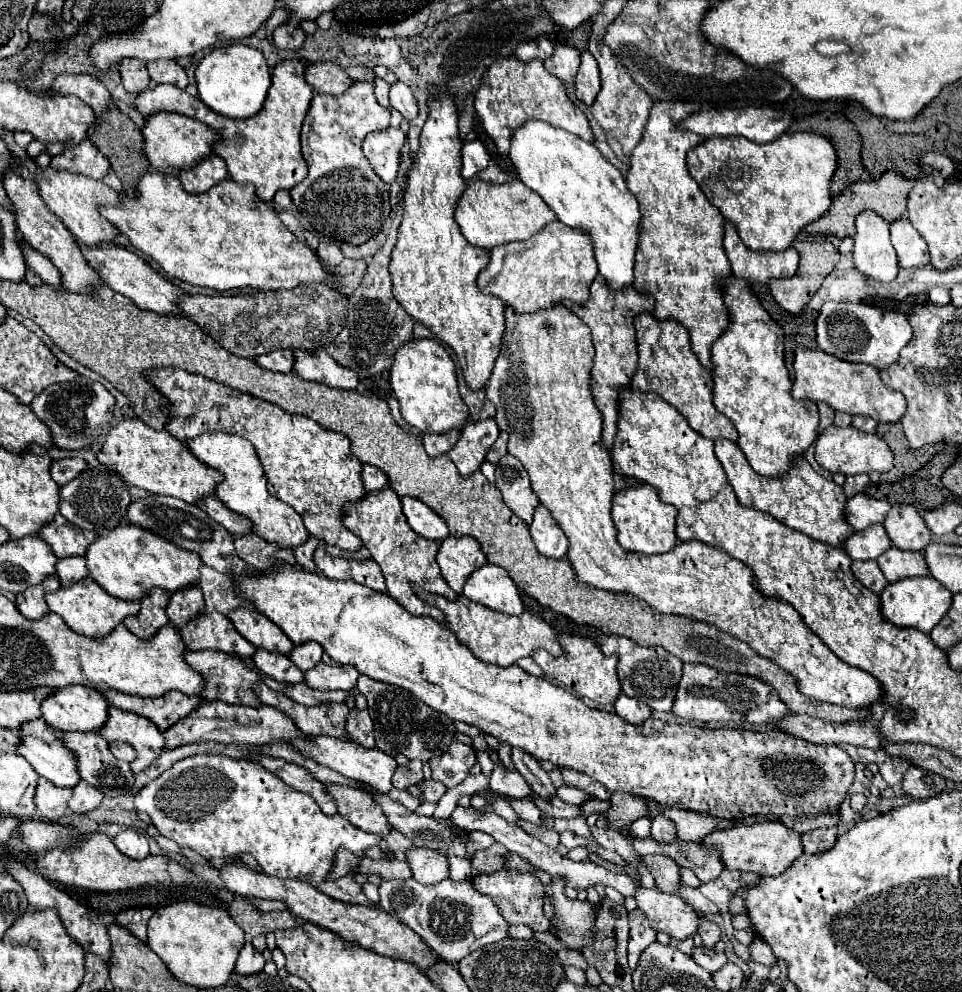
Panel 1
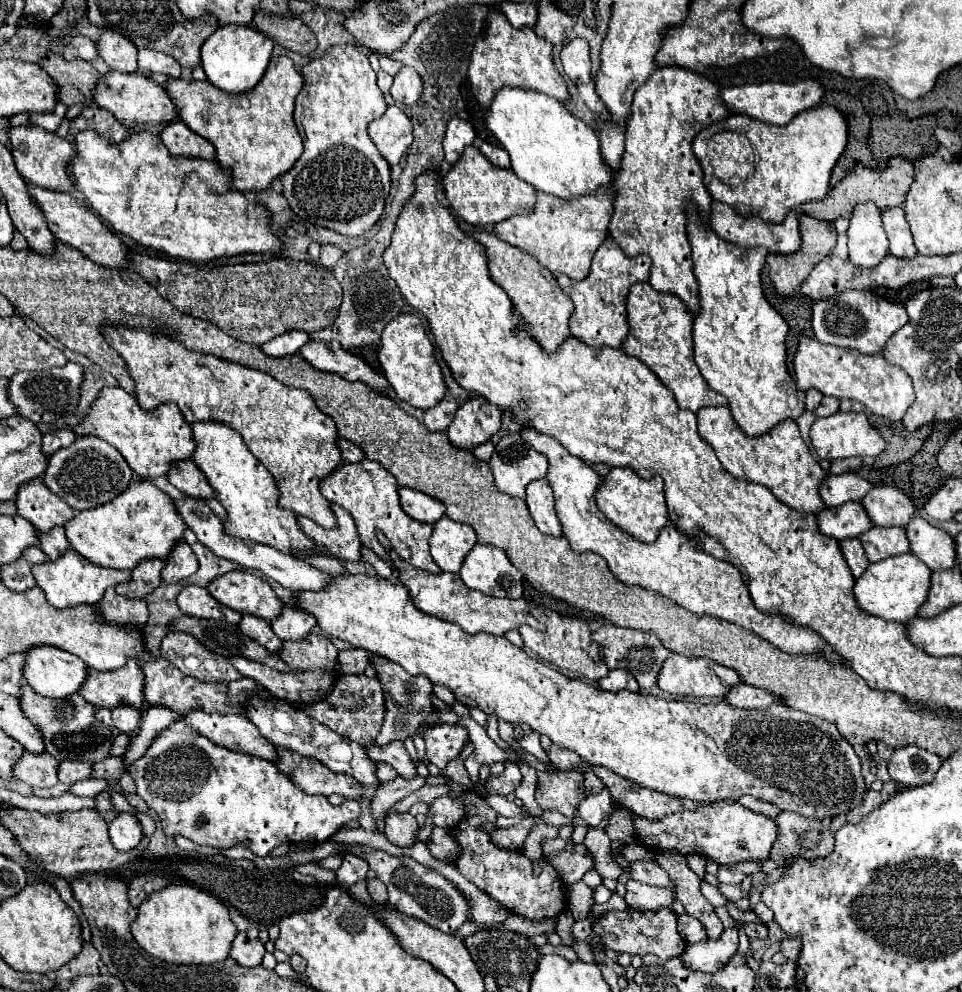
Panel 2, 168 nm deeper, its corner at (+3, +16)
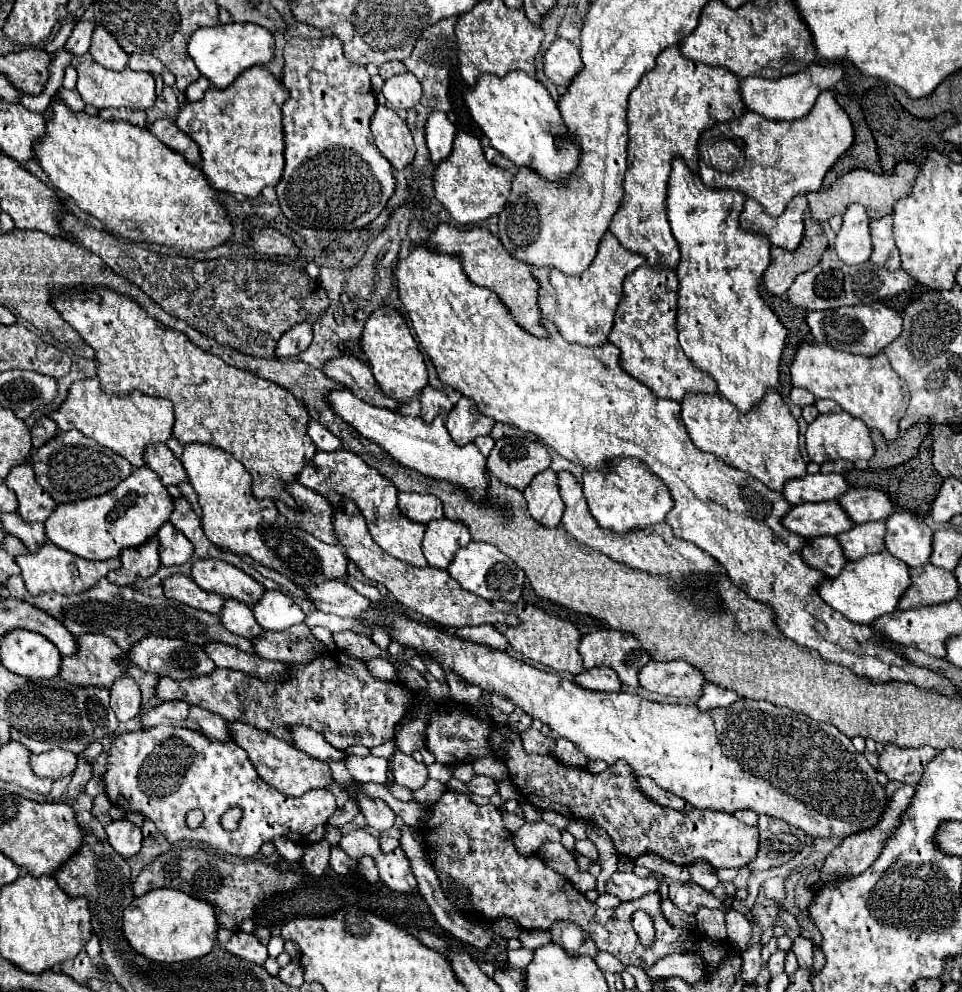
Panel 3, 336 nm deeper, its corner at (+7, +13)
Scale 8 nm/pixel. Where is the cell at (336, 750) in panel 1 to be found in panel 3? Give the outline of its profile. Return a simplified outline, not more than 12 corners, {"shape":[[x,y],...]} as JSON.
{"shape":[[394,753],[390,767],[398,785],[420,789],[428,781],[426,765],[412,755]]}

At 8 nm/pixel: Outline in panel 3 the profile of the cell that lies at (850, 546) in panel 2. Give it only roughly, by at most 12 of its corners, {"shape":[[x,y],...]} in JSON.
{"shape":[[830,535],[806,539],[800,557],[808,567],[838,575],[846,563]]}

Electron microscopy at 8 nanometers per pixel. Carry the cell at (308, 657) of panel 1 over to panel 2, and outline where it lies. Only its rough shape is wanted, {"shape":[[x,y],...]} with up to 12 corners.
{"shape":[[284,606],[272,622],[280,640],[304,640],[314,626],[312,614]]}

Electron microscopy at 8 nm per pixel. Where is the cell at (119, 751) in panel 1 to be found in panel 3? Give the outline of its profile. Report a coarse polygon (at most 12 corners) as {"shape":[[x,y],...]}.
{"shape":[[128,675],[110,687],[110,701],[118,721],[140,713],[142,693]]}

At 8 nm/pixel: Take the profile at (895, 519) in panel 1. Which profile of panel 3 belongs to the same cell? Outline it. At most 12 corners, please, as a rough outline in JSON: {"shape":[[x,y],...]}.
{"shape":[[850,487],[838,497],[852,523],[884,521],[884,491]]}

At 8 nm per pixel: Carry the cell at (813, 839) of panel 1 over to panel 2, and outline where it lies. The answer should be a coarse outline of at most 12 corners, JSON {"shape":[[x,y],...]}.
{"shape":[[796,812],[776,818],[778,864],[794,856],[824,858],[834,834]]}

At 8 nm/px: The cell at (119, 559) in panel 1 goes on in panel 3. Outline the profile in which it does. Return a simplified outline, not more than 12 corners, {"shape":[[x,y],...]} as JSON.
{"shape":[[138,467],[104,495],[58,503],[48,541],[120,557],[170,519],[160,477]]}

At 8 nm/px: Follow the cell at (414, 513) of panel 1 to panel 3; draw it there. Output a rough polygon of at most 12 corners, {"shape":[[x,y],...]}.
{"shape":[[400,493],[398,507],[416,523],[444,517],[436,495]]}

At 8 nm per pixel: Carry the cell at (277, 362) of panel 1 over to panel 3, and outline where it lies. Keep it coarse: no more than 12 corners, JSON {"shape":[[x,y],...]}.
{"shape":[[296,323],[280,337],[278,357],[296,357],[312,341],[312,325]]}

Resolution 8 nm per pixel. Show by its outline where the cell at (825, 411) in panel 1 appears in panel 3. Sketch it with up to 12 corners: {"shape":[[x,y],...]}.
{"shape":[[796,389],[790,401],[798,407],[812,405],[816,397],[808,389]]}

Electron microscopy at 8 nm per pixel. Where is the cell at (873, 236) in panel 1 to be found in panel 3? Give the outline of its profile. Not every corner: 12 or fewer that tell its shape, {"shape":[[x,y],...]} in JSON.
{"shape":[[850,205],[834,251],[848,265],[870,259],[872,241],[862,205]]}

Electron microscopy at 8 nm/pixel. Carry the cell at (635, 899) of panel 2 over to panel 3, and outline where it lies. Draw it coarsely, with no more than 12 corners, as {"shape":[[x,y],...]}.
{"shape":[[616,871],[606,891],[622,901],[632,901],[658,891],[656,879],[640,879]]}

